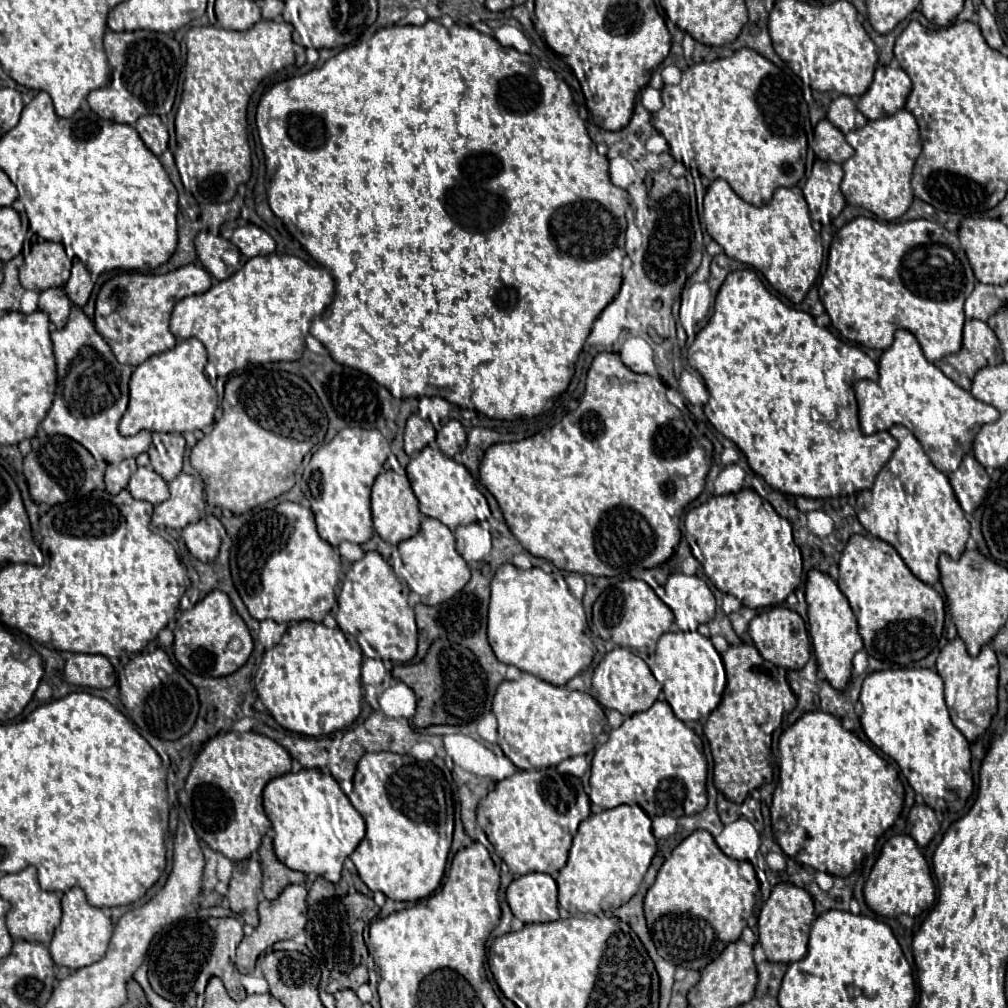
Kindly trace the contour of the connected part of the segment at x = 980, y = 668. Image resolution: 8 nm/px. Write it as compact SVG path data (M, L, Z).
M955 637L949 641L939 657L937 657L937 673L945 681L945 701L951 713L953 725L967 737L967 741L975 741L985 733L985 729L991 725L991 719L997 711L997 657L989 645L981 649L977 657L971 657L965 649L965 643L961 637Z

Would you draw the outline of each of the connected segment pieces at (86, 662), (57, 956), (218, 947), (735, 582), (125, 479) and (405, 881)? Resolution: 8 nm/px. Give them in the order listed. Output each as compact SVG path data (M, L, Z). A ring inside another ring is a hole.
M75 653L65 663L65 679L71 685L89 689L107 689L117 683L113 665L103 655L81 655Z
M73 887L67 893L63 893L61 907L63 907L61 925L55 929L53 941L49 943L49 953L51 953L53 961L57 965L65 965L71 969L81 969L81 967L87 967L87 965L99 961L105 955L111 933L113 933L111 919L99 907L93 907L87 903L81 887Z
M235 917L225 919L199 919L199 921L177 921L175 925L161 931L149 949L149 983L153 991L173 1003L187 1001L189 993L203 993L209 977L219 977L227 993L241 1001L247 997L241 985L241 973L235 966L236 948L243 939L243 925Z
M741 489L729 495L715 495L707 503L689 510L685 517L685 538L709 581L719 591L735 595L745 607L759 609L783 603L785 597L793 593L801 581L801 551L793 541L791 523L785 517L777 515L771 503L759 497L753 489Z
M121 461L117 465L109 465L107 467L107 473L105 473L107 491L111 495L117 495L119 491L127 489L127 483L129 483L131 473L133 473L133 463L129 463L129 461Z
M365 753L357 763L353 777L353 793L349 801L361 813L367 825L363 841L351 855L361 881L371 891L381 891L393 901L419 901L429 897L441 883L445 875L445 865L451 847L451 837L445 835L447 811L445 811L445 791L441 785L443 773L431 761L419 761L411 755L399 753Z

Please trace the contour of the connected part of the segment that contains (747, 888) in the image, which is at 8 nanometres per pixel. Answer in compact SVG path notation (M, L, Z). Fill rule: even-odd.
M695 831L687 839L683 839L669 859L661 865L655 883L649 887L645 895L645 921L651 933L651 939L657 947L657 953L679 967L701 971L709 965L727 943L733 943L741 937L741 931L747 927L747 919L753 915L755 897L759 891L759 881L755 869L749 861L737 861L727 857L715 843L709 831Z

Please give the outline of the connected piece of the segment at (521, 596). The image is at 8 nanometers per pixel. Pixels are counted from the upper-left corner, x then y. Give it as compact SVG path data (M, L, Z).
M503 563L497 569L490 584L487 635L501 663L515 665L553 685L565 685L587 669L595 653L582 601L569 593L561 575L557 581L539 567L523 571L511 563Z

